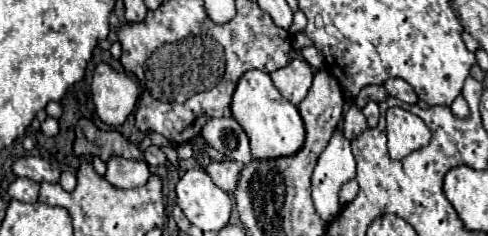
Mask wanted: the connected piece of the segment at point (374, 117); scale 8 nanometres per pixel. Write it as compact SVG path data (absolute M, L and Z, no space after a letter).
M370 101L370 103L368 103L364 109L362 109L362 113L366 115L366 119L368 119L368 125L370 125L370 127L378 125L378 117L380 117L380 111L378 111L378 103Z

